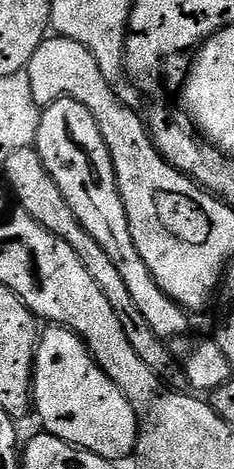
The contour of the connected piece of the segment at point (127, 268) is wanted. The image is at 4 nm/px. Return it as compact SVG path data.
M59 99L44 106L35 148L39 159L43 159L43 167L47 167L51 179L55 179L55 187L63 191L67 207L75 211L75 219L79 219L79 223L87 227L87 235L91 235L91 239L95 239L95 243L111 255L123 283L127 283L127 291L131 291L131 300L135 307L139 307L143 319L147 319L151 331L163 339L186 336L190 332L190 314L182 305L175 303L175 299L171 299L159 283L155 283L151 271L147 271L147 263L143 263L135 247L135 239L131 239L131 227L127 223L127 211L115 179L115 167L99 131L99 123L95 123L95 115L91 115L83 103L75 103L71 99Z

